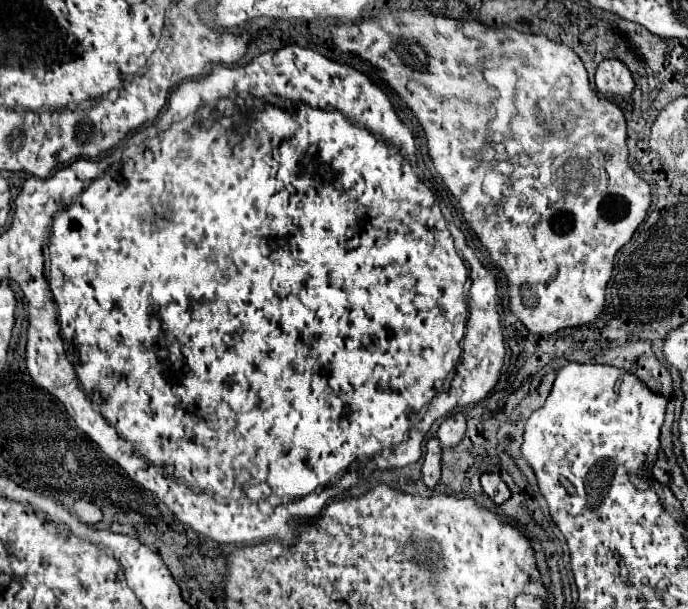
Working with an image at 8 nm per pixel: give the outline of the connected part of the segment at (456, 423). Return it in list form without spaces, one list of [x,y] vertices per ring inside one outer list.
[[[459,412],[459,414],[453,414],[449,416],[437,430],[437,438],[441,440],[441,448],[451,448],[451,446],[457,446],[465,436],[465,416]]]

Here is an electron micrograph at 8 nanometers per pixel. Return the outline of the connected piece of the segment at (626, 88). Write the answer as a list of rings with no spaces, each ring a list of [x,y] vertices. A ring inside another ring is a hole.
[[[607,58],[597,66],[595,84],[601,94],[631,94],[635,88],[629,68],[615,58]]]

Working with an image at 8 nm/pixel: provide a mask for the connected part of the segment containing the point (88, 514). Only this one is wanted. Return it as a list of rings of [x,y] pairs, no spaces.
[[[79,500],[79,502],[75,502],[73,508],[75,508],[75,516],[77,516],[83,524],[93,526],[93,524],[97,524],[97,522],[101,520],[101,510],[99,510],[97,506],[93,506],[91,502]]]

